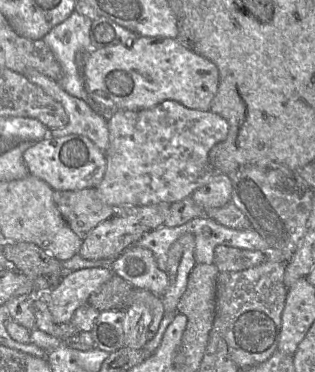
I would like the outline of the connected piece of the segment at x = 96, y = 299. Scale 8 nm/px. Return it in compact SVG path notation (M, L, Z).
M117 275L92 293L87 303L99 313L108 310L125 310L129 306L131 292L135 290L127 281Z

